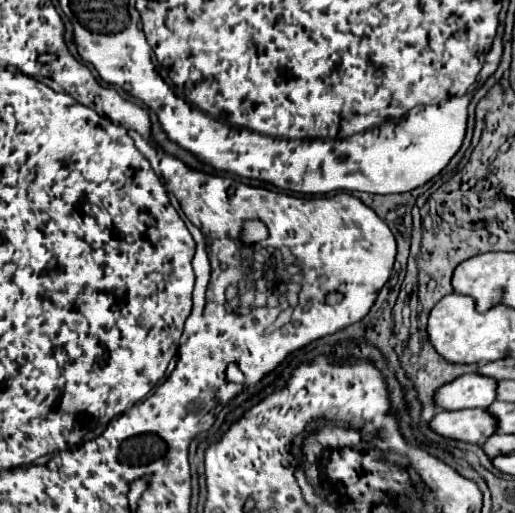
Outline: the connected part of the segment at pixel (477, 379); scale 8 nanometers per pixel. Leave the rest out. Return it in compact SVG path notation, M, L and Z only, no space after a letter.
M464 374L436 392L436 406L444 410L488 408L496 400L496 380L482 374Z

